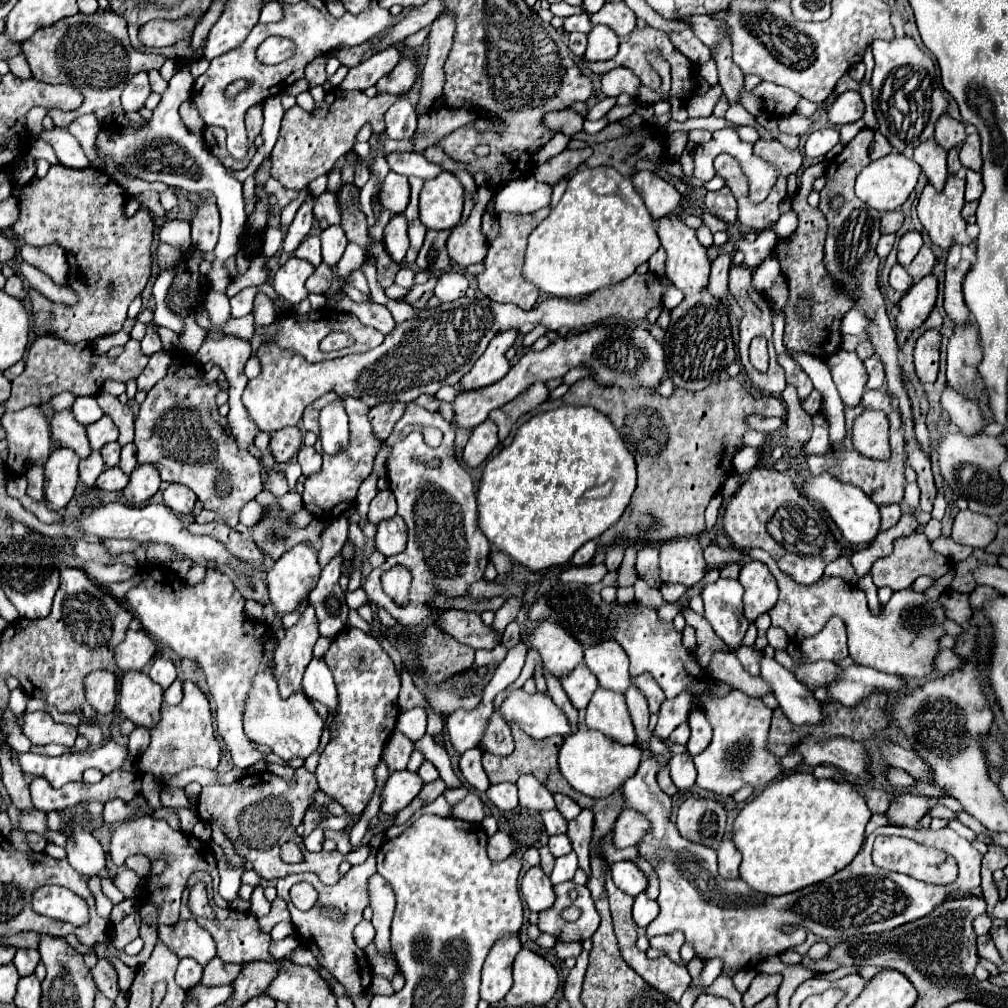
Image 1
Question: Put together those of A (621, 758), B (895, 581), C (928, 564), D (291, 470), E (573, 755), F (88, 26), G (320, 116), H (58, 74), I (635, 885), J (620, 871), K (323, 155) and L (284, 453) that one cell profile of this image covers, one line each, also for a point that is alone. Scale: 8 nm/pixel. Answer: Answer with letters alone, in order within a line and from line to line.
A E
B C
D
F H
G K
I J
L

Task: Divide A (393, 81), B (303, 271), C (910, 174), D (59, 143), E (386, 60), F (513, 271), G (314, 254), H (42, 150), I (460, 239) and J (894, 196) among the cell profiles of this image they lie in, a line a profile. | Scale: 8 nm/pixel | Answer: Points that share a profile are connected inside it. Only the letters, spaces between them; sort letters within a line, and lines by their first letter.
A
B
C J
D
E
F
G
H
I

